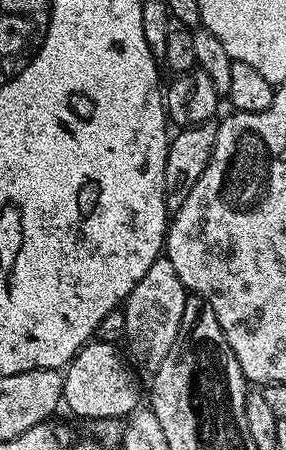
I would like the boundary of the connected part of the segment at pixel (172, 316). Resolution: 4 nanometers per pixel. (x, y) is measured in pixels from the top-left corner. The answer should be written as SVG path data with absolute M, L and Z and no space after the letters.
M162 255L155 263L151 263L151 267L147 267L147 275L143 275L139 283L135 283L135 287L125 298L123 308L127 327L123 345L138 370L157 370L165 362L167 355L173 352L183 323L186 296L187 291L179 275L175 275L175 267L171 267L168 257Z

